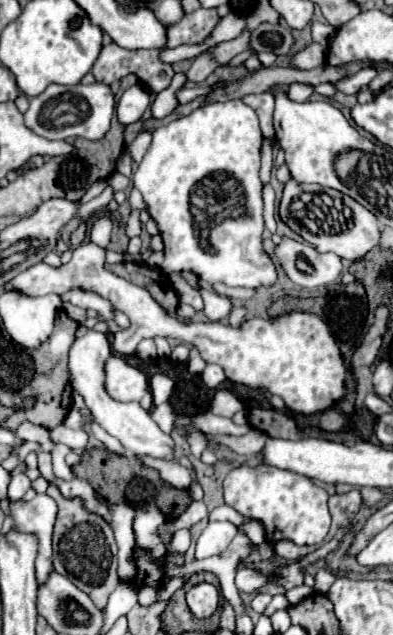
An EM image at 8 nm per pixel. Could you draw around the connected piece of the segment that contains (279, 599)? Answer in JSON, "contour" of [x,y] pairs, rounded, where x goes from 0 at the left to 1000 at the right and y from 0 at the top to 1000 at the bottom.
{"contour":[[[705,935],[705,939],[695,939],[695,945],[690,945],[690,951],[679,954],[674,967],[690,970],[695,964],[705,964],[705,961],[725,961],[725,957],[735,957],[735,954],[740,954],[740,951],[735,951],[730,939],[725,939],[725,935]]]}

